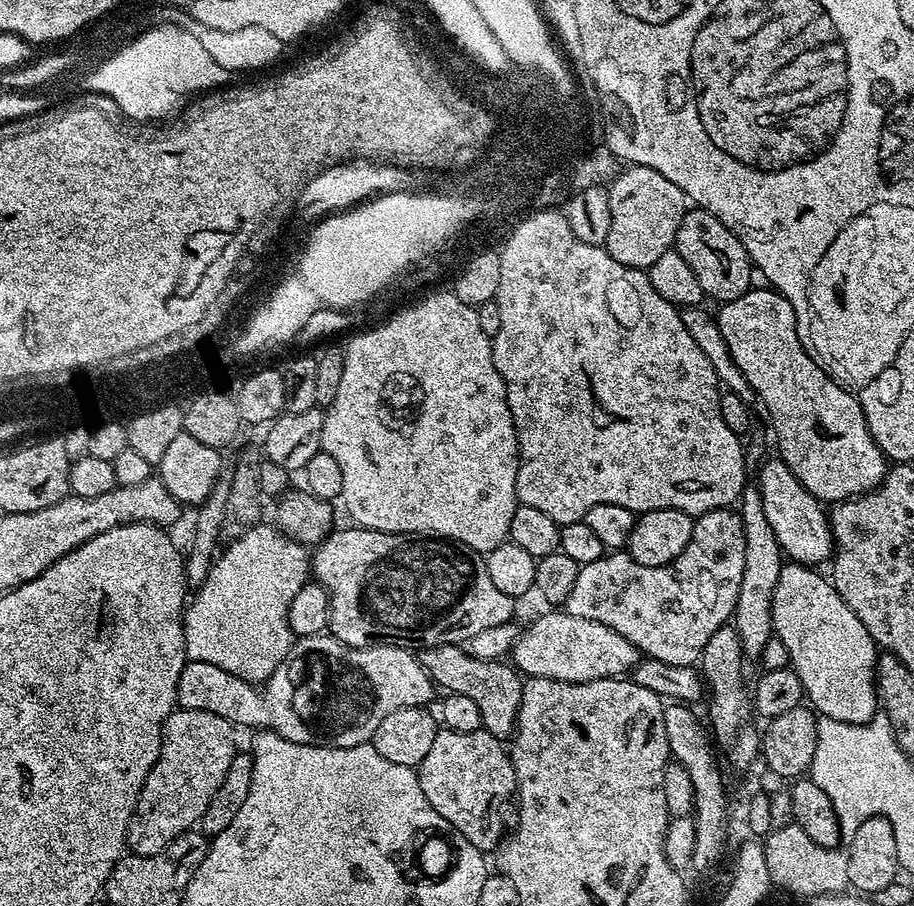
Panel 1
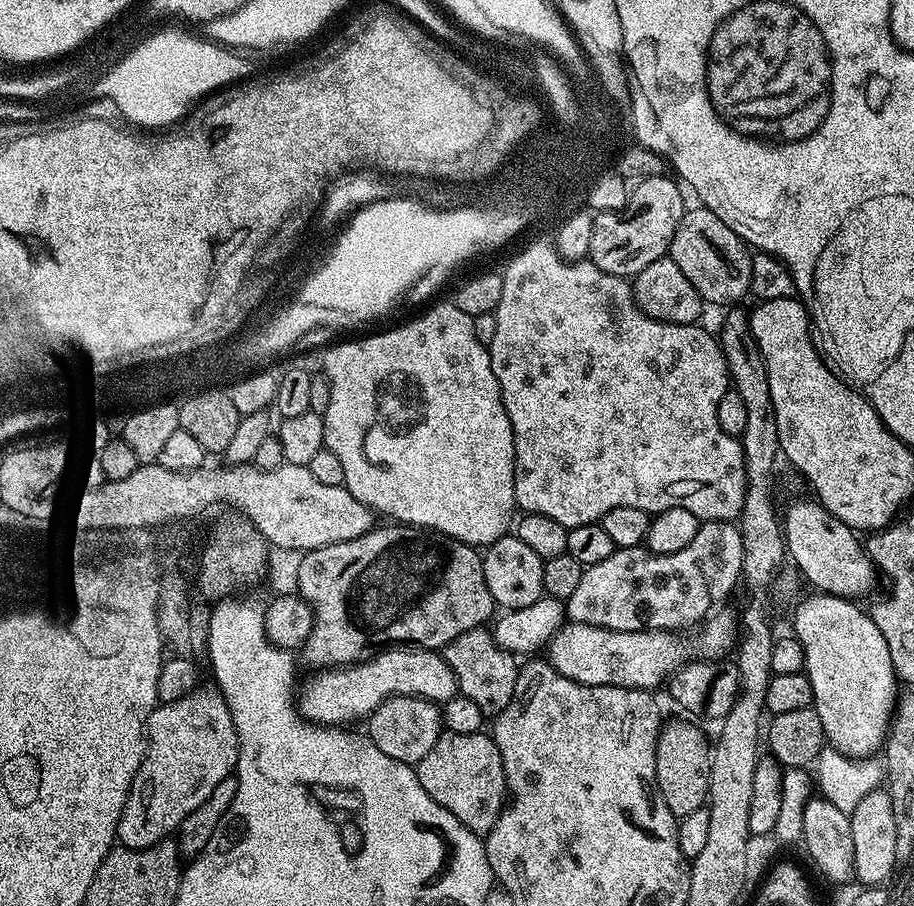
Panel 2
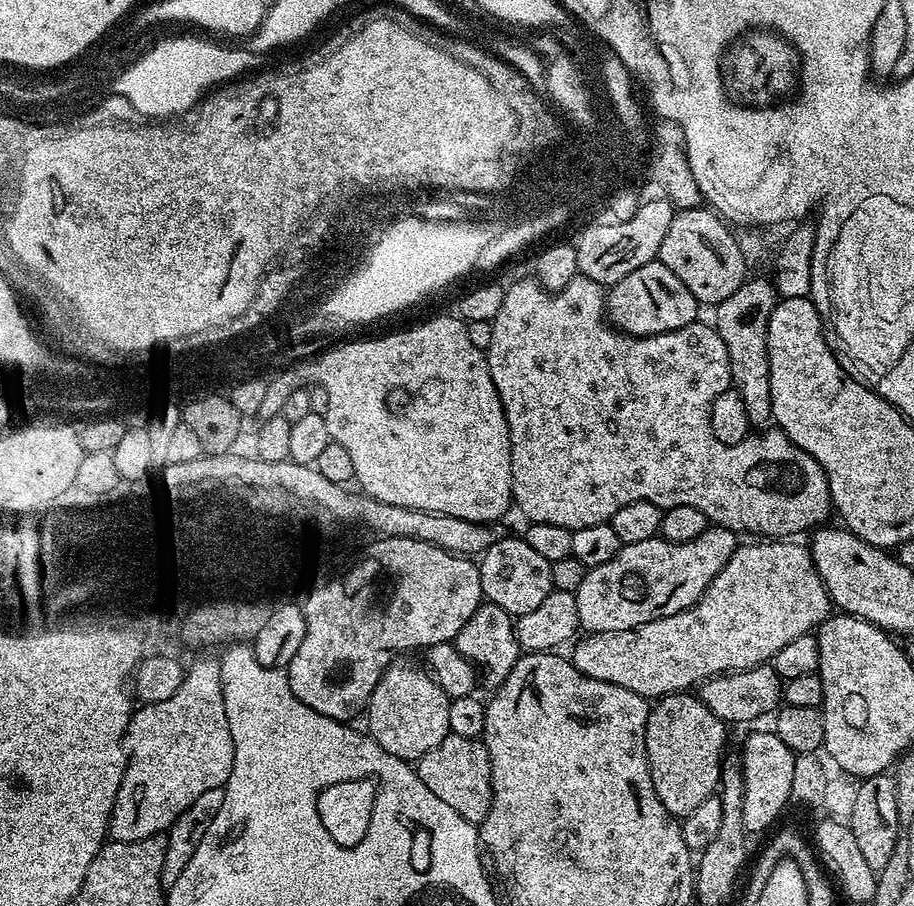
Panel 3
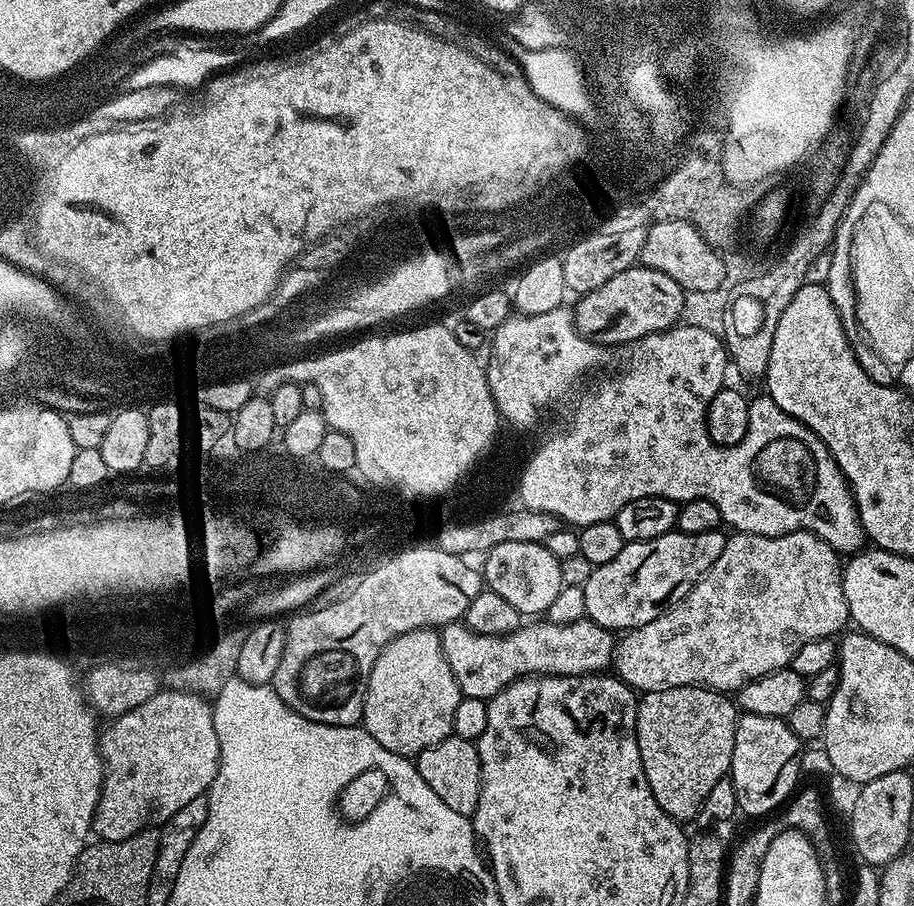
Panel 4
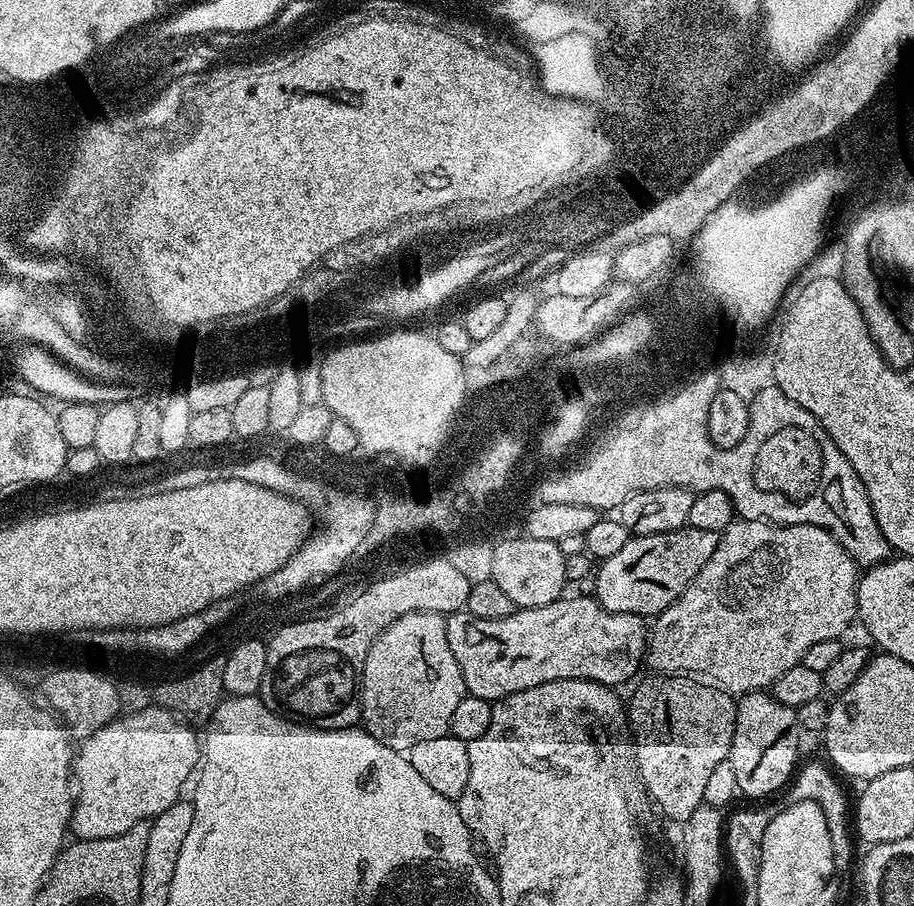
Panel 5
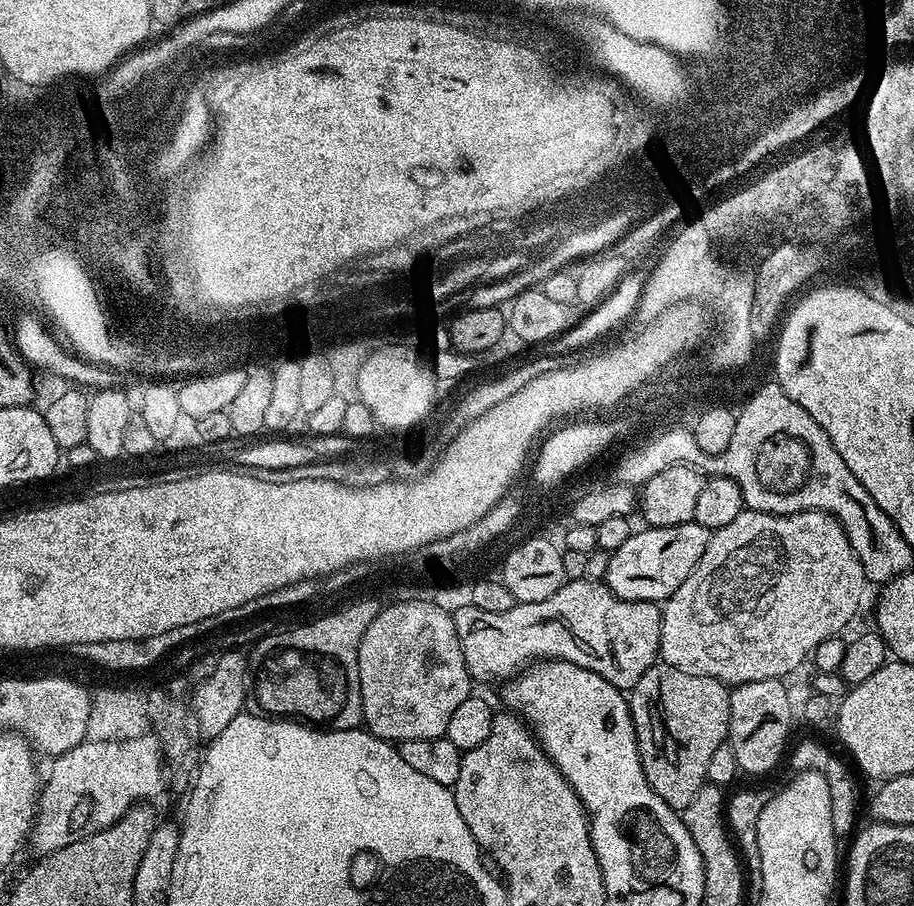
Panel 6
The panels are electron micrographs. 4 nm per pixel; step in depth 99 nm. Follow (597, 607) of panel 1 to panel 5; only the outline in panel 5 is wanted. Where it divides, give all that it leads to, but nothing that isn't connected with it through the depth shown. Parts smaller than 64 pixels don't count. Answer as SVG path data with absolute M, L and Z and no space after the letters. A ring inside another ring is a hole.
M687 526L666 534L632 536L614 558L606 558L595 569L595 599L611 612L655 618L684 593L698 570L710 562L710 554L714 554L719 541L718 532Z

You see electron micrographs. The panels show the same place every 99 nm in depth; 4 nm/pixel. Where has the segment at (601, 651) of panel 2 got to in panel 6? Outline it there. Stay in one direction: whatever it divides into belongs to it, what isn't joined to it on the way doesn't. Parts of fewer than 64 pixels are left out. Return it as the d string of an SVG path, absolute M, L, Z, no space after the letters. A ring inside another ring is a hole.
M745 510L742 514L738 514L738 518L734 518L734 522L715 529L709 535L706 550L702 550L702 558L698 558L698 566L690 570L690 578L686 578L686 582L682 582L682 586L678 586L678 590L674 590L674 594L670 594L670 598L663 601L660 613L662 634L659 659L663 663L674 666L674 670L686 670L686 674L713 676L729 686L788 678L788 675L803 660L807 661L811 657L818 642L826 642L826 638L841 635L845 631L843 628L855 618L856 611L860 608L864 587L866 587L866 581L862 562L856 551L852 549L850 538L844 533L843 525L831 513L810 511L795 512L789 516L775 516L769 512Z

